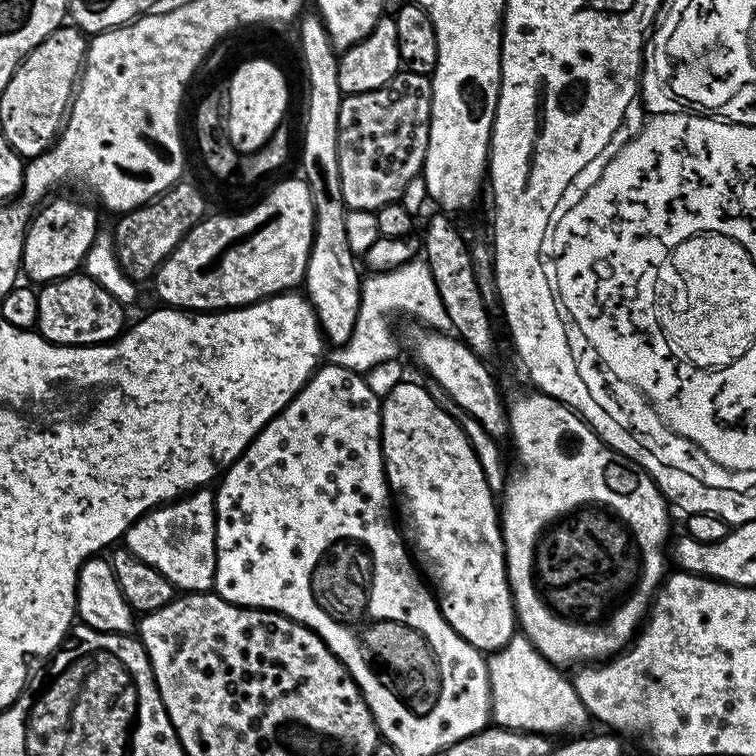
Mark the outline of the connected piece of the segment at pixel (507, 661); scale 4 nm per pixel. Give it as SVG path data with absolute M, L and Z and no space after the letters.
M516 632L507 646L496 653L491 653L486 660L486 671L489 680L490 714L495 725L516 731L543 732L557 734L569 723L580 728L590 717L584 703L578 698L575 685L561 676L544 656L543 653L529 639L527 633Z

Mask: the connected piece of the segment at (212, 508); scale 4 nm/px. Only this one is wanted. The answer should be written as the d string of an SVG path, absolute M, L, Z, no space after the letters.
M196 490L138 517L122 536L123 547L154 566L177 590L212 592L216 583L216 506L208 490Z

